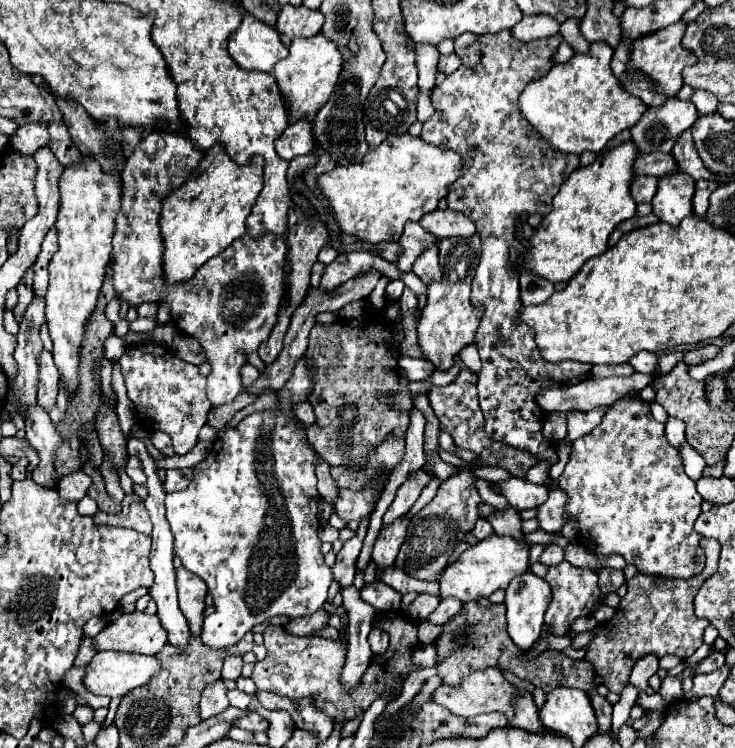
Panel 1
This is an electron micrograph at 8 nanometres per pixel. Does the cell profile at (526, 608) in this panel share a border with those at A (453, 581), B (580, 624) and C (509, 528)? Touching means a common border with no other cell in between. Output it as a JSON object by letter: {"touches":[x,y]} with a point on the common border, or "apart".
{"A":{"touches":[515,576]},"B":"apart","C":"apart"}

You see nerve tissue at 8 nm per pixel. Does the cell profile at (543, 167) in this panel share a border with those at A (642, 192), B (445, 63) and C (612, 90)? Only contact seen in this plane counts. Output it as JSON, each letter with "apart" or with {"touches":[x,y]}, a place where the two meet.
{"A":"apart","B":{"touches":[460,62]},"C":{"touches":[534,127]}}

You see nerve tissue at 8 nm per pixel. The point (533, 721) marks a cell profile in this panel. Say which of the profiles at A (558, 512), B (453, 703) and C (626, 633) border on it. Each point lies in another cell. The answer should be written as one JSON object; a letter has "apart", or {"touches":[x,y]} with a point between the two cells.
{"A":"apart","B":{"touches":[515,707]},"C":"apart"}

